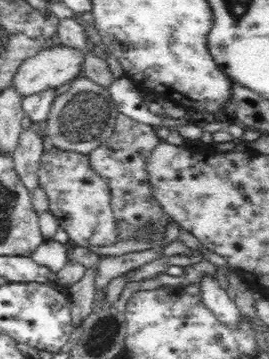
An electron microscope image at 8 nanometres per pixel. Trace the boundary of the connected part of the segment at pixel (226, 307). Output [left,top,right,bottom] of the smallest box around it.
[200,276,242,329]

